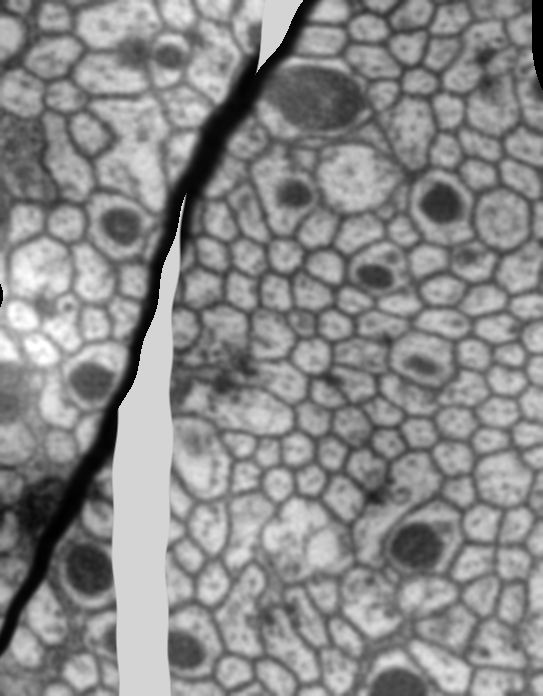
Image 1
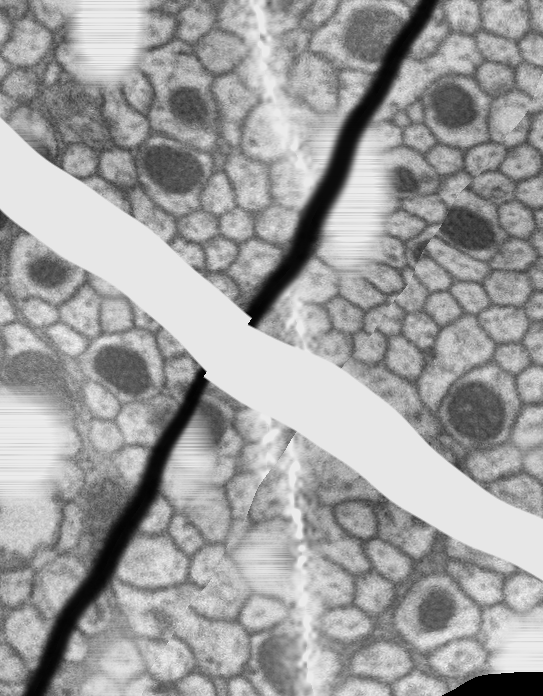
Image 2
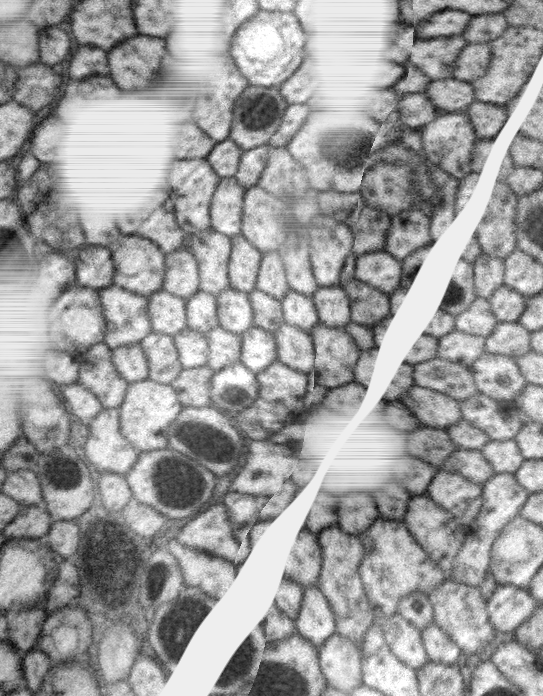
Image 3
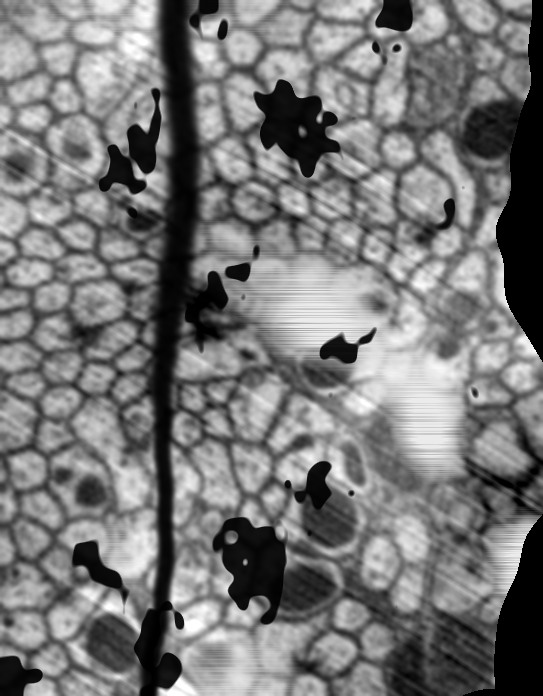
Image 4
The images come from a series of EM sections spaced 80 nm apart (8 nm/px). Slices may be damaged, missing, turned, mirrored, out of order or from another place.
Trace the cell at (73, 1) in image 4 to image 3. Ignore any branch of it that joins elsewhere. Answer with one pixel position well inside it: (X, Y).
(474, 62)

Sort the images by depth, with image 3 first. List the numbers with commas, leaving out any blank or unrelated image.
3, 4, 1, 2

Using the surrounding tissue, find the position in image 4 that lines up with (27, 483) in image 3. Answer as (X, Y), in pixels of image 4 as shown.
(488, 352)

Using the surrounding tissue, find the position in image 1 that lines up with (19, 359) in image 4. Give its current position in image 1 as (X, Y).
(494, 412)

